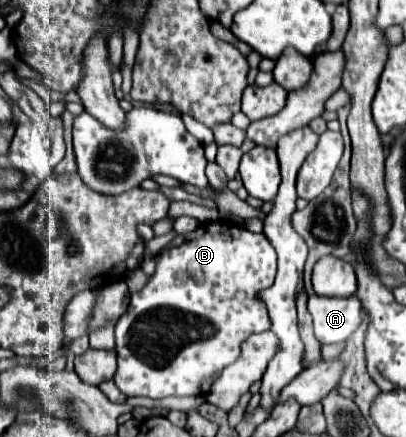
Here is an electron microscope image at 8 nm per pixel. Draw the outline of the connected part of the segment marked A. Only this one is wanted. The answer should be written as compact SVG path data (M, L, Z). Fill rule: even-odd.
M310 296L308 310L314 318L314 334L322 344L346 342L362 322L362 304L356 296Z

